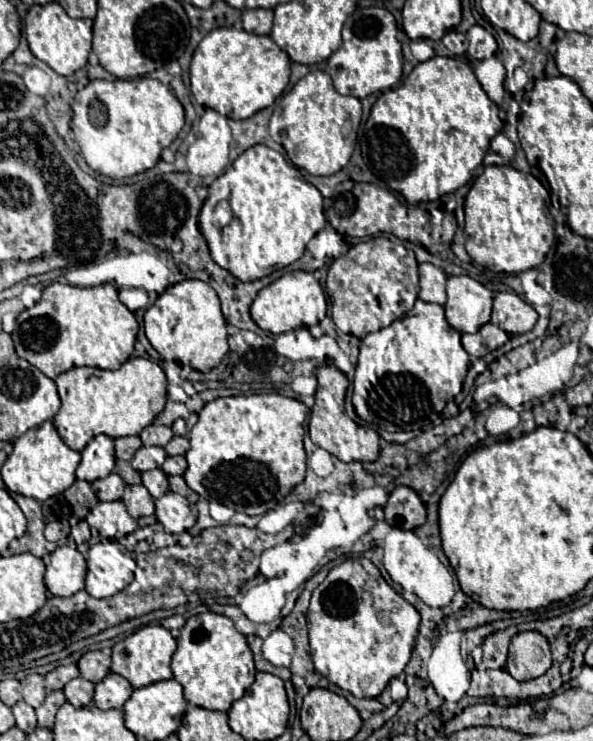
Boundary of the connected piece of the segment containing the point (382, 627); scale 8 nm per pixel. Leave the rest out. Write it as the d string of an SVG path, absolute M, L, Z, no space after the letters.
M364 557L348 559L346 563L336 565L328 573L328 577L314 589L310 599L308 635L314 669L330 683L338 685L344 691L350 691L354 697L378 697L388 685L388 681L400 675L410 661L414 639L418 635L418 625L418 611L392 587L388 587L388 583L372 561Z

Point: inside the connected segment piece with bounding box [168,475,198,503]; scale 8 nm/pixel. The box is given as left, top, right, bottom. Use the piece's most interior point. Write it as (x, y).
(177, 485)

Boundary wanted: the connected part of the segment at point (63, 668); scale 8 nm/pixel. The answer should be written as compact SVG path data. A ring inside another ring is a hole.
M72 663L72 665L60 665L56 669L52 669L48 675L46 675L46 691L54 691L54 689L62 689L70 679L78 677L80 671L78 667Z

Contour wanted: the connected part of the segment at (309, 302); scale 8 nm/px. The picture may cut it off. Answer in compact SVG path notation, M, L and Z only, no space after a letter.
M288 271L268 287L264 287L250 307L254 323L272 335L286 333L290 329L312 327L326 317L326 295L320 283L314 279L312 273L306 271Z

